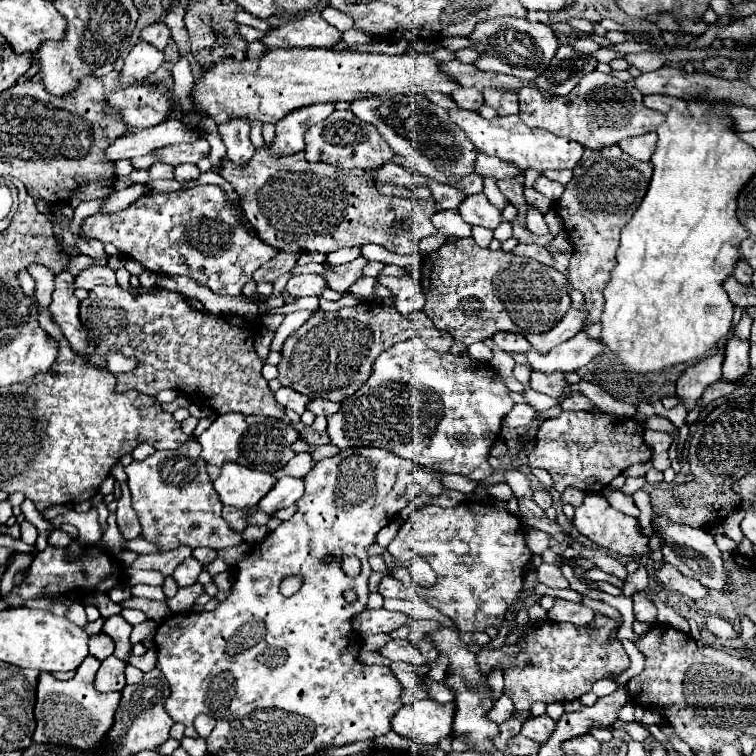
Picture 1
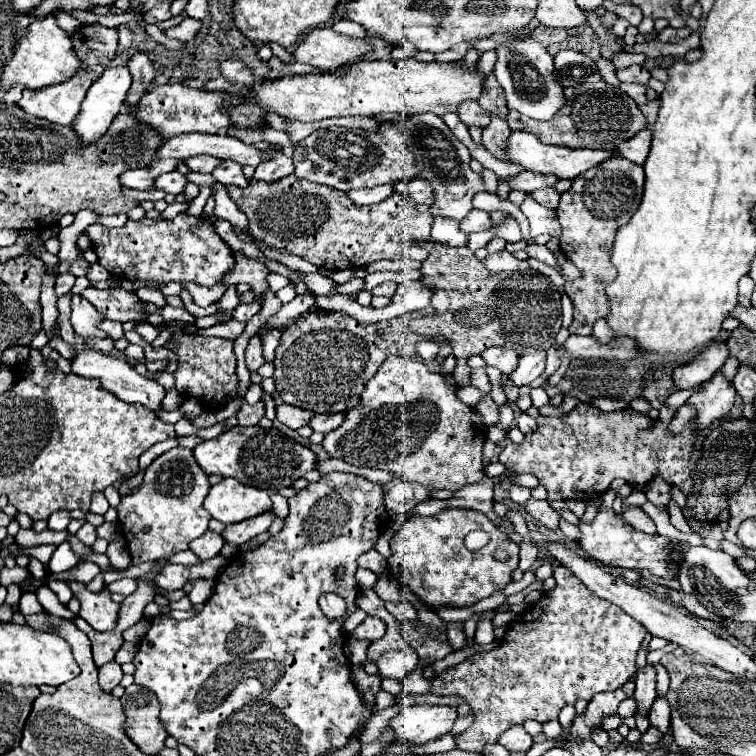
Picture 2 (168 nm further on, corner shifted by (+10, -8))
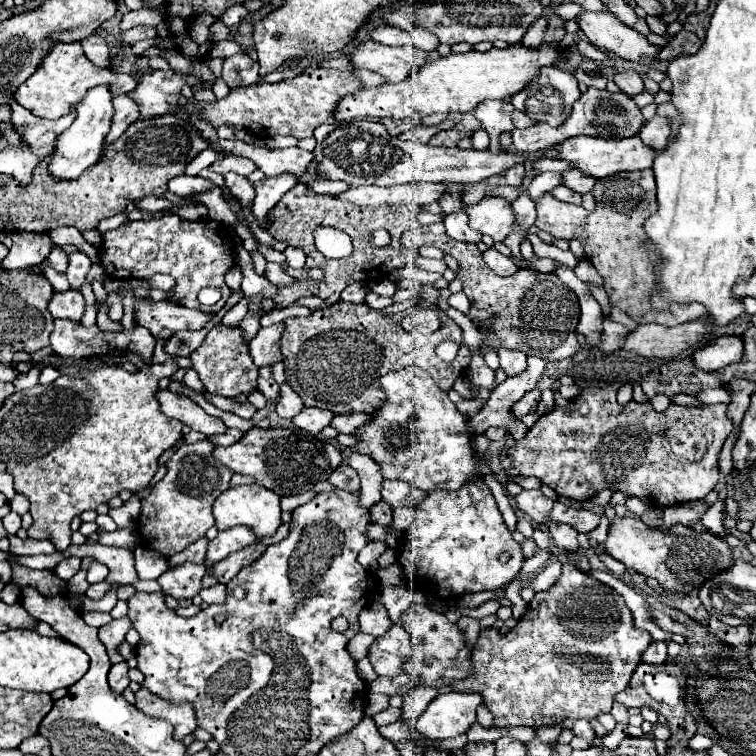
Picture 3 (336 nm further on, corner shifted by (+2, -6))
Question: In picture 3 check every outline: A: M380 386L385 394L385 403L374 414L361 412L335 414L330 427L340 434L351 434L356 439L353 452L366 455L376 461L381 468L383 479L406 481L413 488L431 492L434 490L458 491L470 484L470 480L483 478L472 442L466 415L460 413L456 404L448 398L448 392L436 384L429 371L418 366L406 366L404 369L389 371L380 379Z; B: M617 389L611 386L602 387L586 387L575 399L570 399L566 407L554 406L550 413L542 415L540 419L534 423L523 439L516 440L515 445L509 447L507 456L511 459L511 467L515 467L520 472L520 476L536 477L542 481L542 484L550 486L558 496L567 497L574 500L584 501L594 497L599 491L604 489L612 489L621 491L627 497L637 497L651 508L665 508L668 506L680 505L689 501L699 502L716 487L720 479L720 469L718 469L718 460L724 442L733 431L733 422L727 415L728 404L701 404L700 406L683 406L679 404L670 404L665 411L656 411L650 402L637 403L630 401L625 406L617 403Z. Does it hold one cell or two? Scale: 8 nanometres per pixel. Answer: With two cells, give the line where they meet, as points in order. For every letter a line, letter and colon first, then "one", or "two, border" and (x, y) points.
A: two, border (372, 415), (371, 418), (351, 434)
B: one

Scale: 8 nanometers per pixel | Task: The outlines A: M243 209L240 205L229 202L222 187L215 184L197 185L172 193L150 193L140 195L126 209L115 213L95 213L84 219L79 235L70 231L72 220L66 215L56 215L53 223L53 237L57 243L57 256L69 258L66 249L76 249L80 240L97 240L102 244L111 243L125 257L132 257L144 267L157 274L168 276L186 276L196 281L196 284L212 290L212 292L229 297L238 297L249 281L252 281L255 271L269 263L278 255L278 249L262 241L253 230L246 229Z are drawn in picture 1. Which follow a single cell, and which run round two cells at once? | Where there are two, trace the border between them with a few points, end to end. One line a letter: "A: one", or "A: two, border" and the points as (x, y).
A: one

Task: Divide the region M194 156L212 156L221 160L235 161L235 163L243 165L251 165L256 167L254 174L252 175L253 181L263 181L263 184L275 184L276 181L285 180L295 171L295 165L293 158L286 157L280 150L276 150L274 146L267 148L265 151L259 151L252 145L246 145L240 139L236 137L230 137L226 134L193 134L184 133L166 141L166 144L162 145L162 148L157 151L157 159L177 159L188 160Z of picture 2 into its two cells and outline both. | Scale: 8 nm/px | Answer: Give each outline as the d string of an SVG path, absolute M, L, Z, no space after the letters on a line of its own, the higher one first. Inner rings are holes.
M184 133L166 141L157 151L157 159L188 160L194 156L212 156L221 160L235 161L243 165L258 167L265 161L273 160L266 150L259 151L252 145L246 145L236 137L226 134L193 134Z
M274 146L267 148L266 153L271 154L273 160L258 165L251 180L263 181L263 184L275 184L276 181L285 180L295 171L293 158L286 157L284 153L276 150Z

